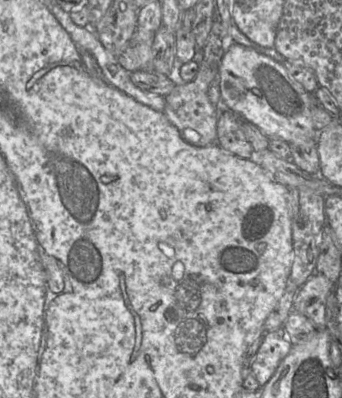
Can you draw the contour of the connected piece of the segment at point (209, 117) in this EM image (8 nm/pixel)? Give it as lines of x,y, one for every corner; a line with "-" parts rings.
211,31
203,48
203,58
195,79
183,85
176,85
164,97
164,115
179,130
182,139
196,147
217,144
218,109
211,103
208,92
212,82
219,76
219,68
225,50
231,44
236,44
230,39
231,36
229,34
226,38
220,39

